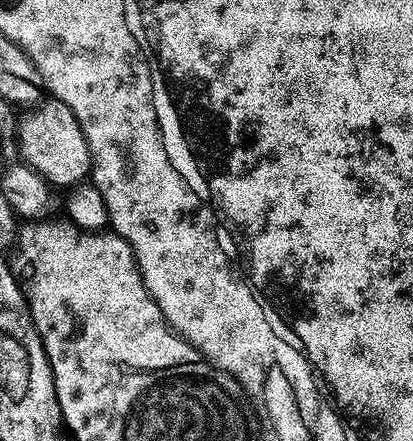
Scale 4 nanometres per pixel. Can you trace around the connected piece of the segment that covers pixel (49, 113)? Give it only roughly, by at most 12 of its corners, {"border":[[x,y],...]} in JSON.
{"border":[[44,102],[21,123],[20,157],[54,188],[88,180],[75,113]]}

